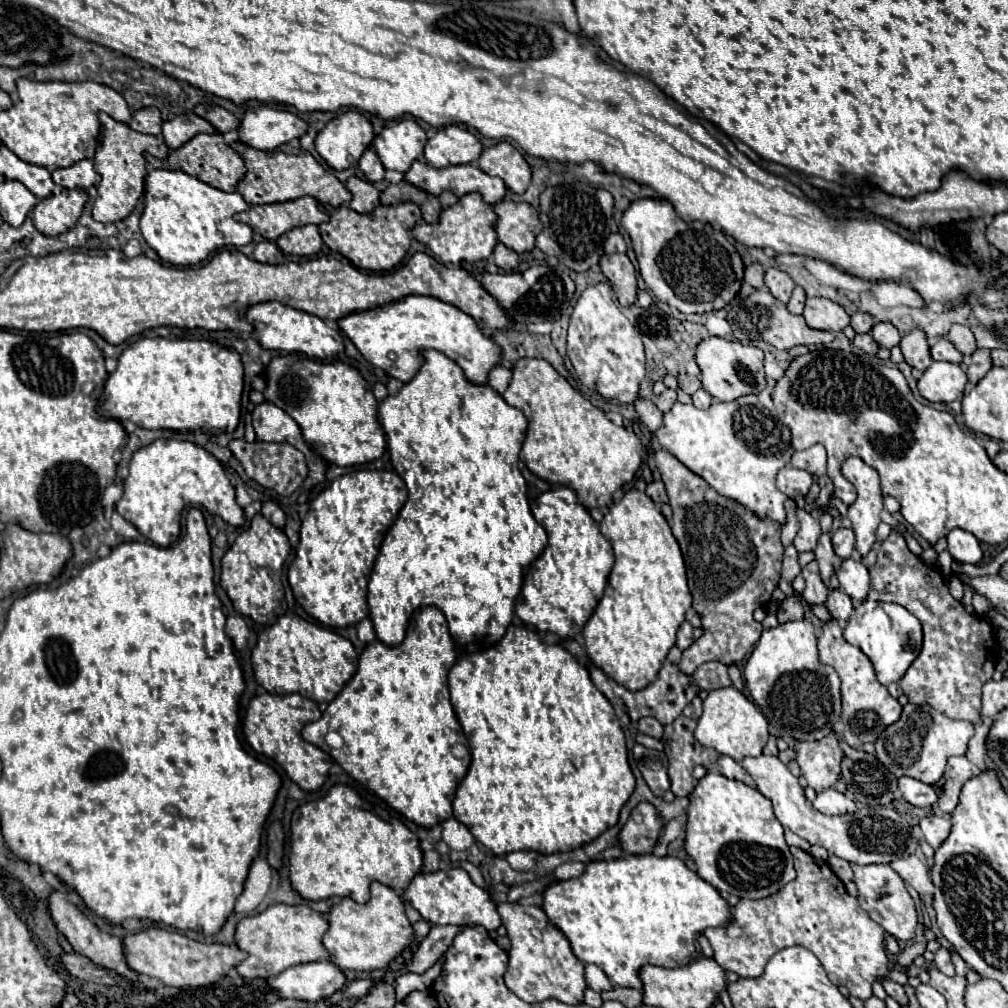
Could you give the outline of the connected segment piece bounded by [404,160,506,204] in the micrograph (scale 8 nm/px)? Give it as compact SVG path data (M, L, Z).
M414 160L410 170L404 174L404 180L434 196L440 196L442 190L450 190L458 198L478 192L486 204L496 204L506 196L504 182L496 176L488 176L476 164L430 168L430 164L422 160Z

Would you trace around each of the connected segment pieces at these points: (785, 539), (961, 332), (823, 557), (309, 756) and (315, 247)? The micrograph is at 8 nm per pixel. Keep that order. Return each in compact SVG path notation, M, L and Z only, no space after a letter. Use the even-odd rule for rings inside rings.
M788 500L788 502L786 502L788 520L786 520L784 528L782 528L782 546L784 546L784 548L792 544L794 536L796 536L796 532L798 532L798 520L796 520L796 516L794 516L794 506L796 506L796 504L794 504L792 500Z
M954 324L954 328L948 334L948 340L958 348L958 352L962 352L964 356L970 356L976 350L976 340L974 334L970 332L968 326L962 324Z
M822 534L822 536L820 536L818 546L814 548L814 556L816 556L814 560L816 560L818 566L820 566L822 582L828 584L828 582L830 582L830 576L834 574L834 566L832 566L832 562L834 562L834 558L836 558L836 554L834 554L834 550L832 550L830 534Z
M300 694L254 696L248 704L246 718L244 718L244 732L246 732L244 738L258 754L272 758L288 774L288 778L292 778L302 790L316 792L322 788L328 776L332 758L320 748L316 748L314 744L308 744L300 732L308 722L314 722L318 718L320 718L320 710L316 702L302 698Z
M300 226L286 234L282 234L276 244L282 248L284 254L296 254L296 256L312 256L320 252L322 238L318 232L318 226Z

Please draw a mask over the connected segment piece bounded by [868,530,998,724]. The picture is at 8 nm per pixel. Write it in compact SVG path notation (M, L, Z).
M892 530L882 542L882 552L878 554L876 564L868 570L872 578L868 598L878 602L896 602L910 608L924 628L922 650L898 682L904 696L914 704L928 704L952 720L982 724L982 686L992 678L998 658L990 622L976 614L968 614L964 606L948 592L944 576L914 556L906 544L906 538L896 530Z

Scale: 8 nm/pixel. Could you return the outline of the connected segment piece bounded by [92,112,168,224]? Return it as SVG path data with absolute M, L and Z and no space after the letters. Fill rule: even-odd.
M100 112L98 118L100 118L100 136L98 136L98 146L94 156L94 170L100 174L100 184L92 208L92 218L108 224L108 222L124 220L138 204L144 192L144 168L146 168L144 154L148 152L156 158L166 158L168 148L162 138L134 132L128 124L116 122L104 112Z

